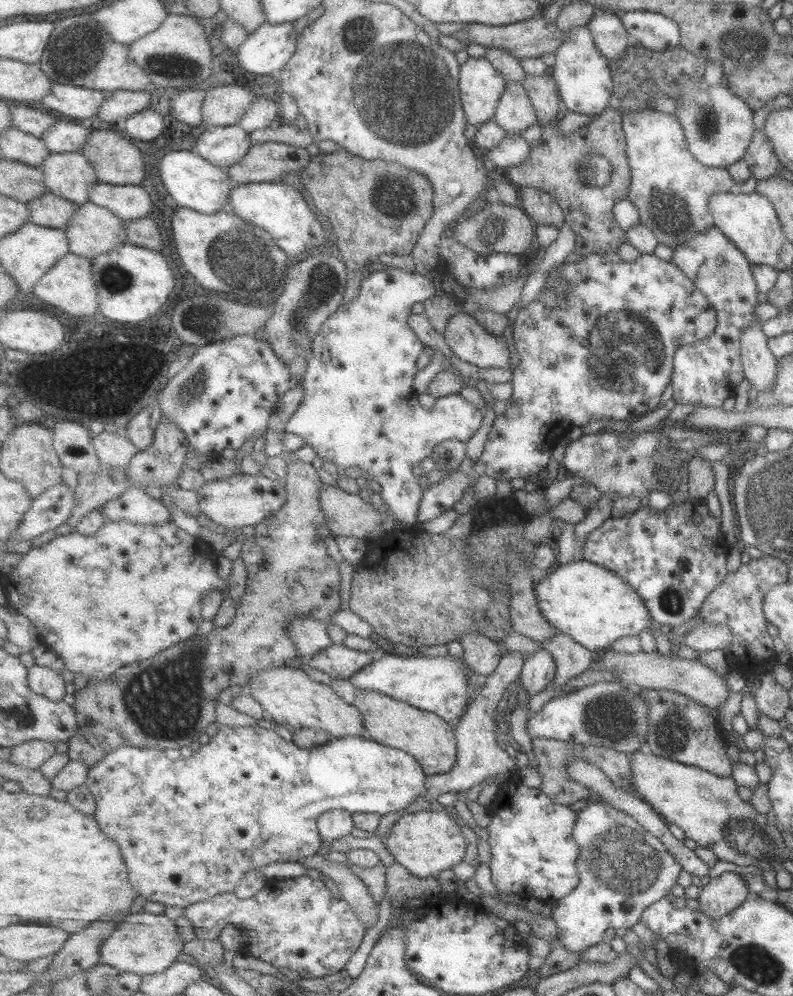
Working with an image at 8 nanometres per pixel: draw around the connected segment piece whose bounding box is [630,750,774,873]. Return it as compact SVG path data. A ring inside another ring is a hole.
M634 751L630 754L630 758L633 772L631 790L648 802L667 823L677 824L685 832L686 837L695 840L697 846L709 848L720 861L738 866L755 866L760 868L762 873L770 870L770 866L762 864L762 854L764 853L764 835L769 828L774 828L774 825L769 825L766 815L754 810L750 801L740 798L739 785L732 775L718 776L703 768L688 766L656 756L651 752Z

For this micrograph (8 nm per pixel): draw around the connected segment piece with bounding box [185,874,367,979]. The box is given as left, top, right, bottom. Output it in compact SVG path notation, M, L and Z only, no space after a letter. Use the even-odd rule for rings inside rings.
M307 874L292 879L272 877L257 895L249 899L242 899L234 892L225 892L212 900L189 906L185 916L193 923L197 938L202 940L220 938L223 926L230 923L241 927L246 938L243 943L248 946L250 954L277 968L285 968L290 975L299 975L303 979L317 979L343 971L350 958L364 944L367 930L367 924L348 901L336 898L320 880Z

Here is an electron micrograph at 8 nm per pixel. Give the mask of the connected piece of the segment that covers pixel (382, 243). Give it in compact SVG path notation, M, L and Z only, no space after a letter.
M345 147L330 154L322 152L316 155L310 167L302 170L302 183L311 194L315 206L327 216L332 226L332 234L343 254L343 261L349 268L349 287L346 291L344 304L361 295L363 284L368 275L368 266L380 263L382 254L411 256L420 242L428 223L435 215L435 198L437 195L432 180L404 164L396 164L382 160L367 160L350 152Z

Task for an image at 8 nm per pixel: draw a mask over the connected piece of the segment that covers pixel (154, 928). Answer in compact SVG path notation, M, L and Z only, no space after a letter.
M162 913L162 916L158 916L158 922L152 922L152 920L156 920L156 916L148 914L146 922L128 922L125 920L120 923L115 934L103 944L103 962L120 971L140 975L167 971L180 958L186 942L180 934L176 920L172 920L170 916Z

